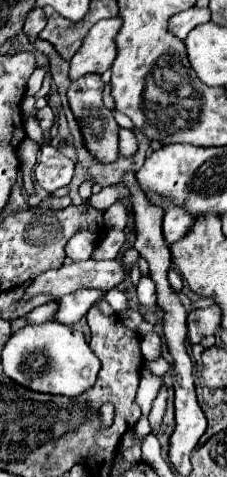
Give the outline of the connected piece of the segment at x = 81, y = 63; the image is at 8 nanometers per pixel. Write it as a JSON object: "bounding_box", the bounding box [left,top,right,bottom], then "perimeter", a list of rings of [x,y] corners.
{"bounding_box":[69,18,121,82],"perimeter":[[[109,18],[97,22],[89,34],[85,36],[85,42],[77,50],[77,54],[71,58],[69,78],[71,82],[85,76],[85,74],[103,74],[111,68],[117,48],[115,48],[115,34],[121,28],[121,18]]]}

